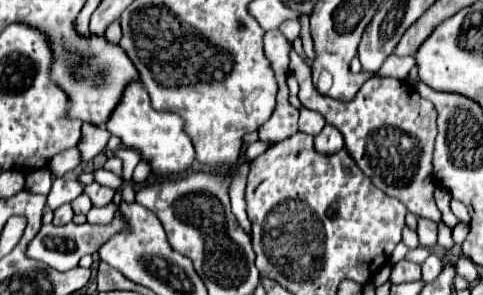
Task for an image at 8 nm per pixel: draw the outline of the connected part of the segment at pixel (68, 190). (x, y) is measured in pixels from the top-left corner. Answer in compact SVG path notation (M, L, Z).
M69 173L69 175L63 175L63 177L57 177L53 181L53 187L47 195L47 205L51 209L57 209L65 203L71 203L75 197L79 197L83 193L83 185L79 183L77 175Z

